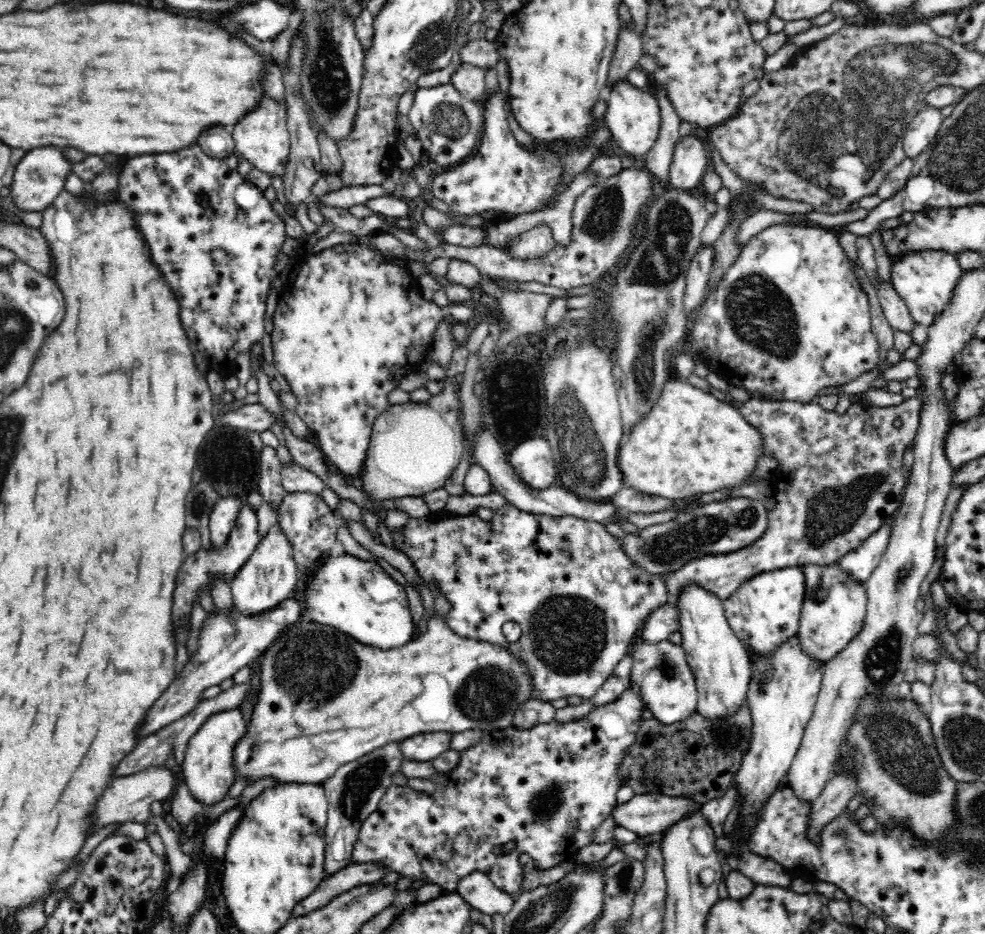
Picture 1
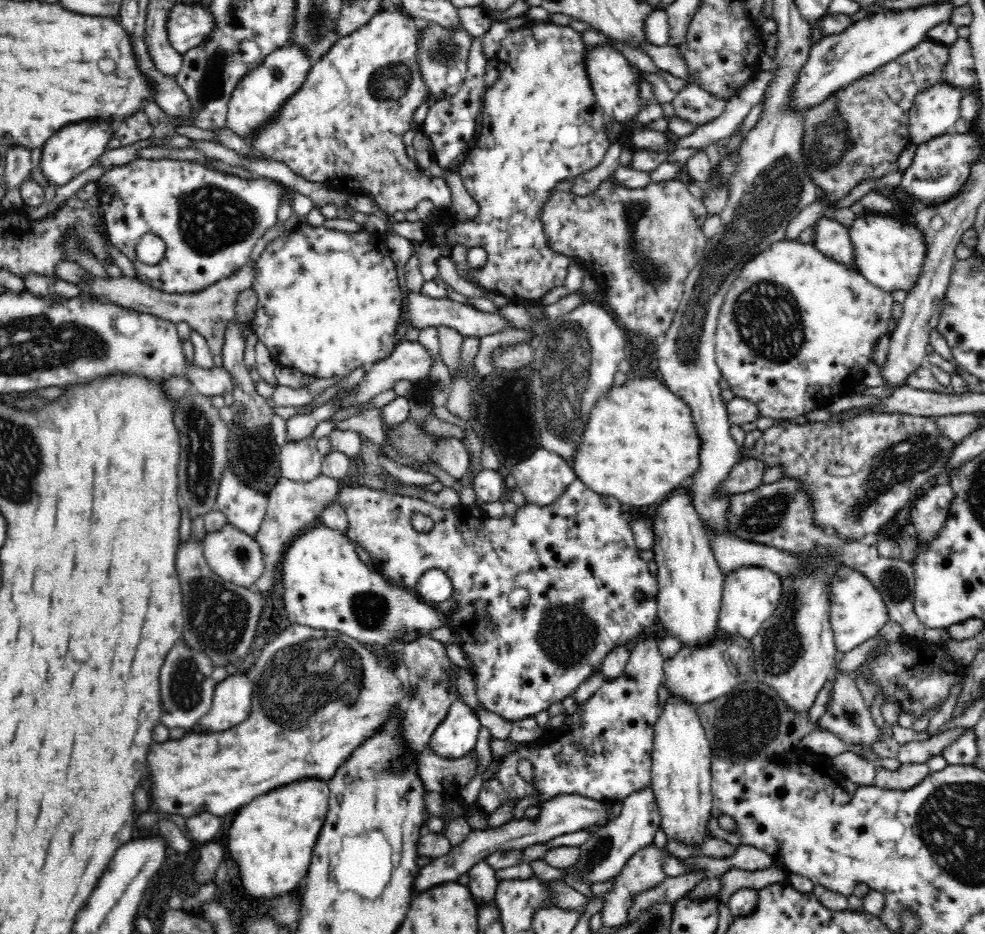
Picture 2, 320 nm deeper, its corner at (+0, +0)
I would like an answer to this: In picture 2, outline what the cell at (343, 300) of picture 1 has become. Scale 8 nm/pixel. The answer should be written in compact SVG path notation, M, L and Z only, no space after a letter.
M305 221L305 224L298 225L291 231L279 234L272 239L261 252L254 266L254 282L252 289L257 294L257 303L254 311L254 318L251 320L253 333L270 350L276 364L284 367L294 368L315 376L315 378L328 378L328 376L342 376L350 374L358 366L372 364L386 359L395 348L397 324L399 320L402 293L398 285L396 267L390 257L390 248L384 237L380 234L369 233L365 230L358 232L344 232L338 229L328 229L324 225L313 226Z

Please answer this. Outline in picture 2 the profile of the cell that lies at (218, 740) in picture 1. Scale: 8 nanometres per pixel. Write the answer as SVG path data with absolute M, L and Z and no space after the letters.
M234 673L217 683L210 710L198 721L197 730L201 732L220 732L231 729L244 722L252 710L253 682L247 673Z

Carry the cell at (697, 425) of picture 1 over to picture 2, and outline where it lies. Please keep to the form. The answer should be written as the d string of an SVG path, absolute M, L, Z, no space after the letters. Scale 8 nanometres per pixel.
M631 377L621 386L610 388L590 410L580 446L574 456L573 470L590 490L606 497L617 498L622 504L652 507L674 488L681 486L686 476L692 476L699 466L700 441L692 415L677 395L653 378Z

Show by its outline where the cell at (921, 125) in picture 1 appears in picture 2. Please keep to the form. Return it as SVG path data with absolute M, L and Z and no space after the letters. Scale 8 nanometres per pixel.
M949 82L934 83L920 90L909 112L909 137L916 145L928 142L937 135L952 131L960 114L962 88Z

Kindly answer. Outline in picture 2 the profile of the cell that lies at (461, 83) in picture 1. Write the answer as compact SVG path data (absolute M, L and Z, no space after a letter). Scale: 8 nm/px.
M414 19L414 25L416 25L418 31L420 31L420 38L418 38L418 44L416 44L418 45L418 48L416 48L416 61L418 61L418 76L422 77L422 81L424 81L424 85L426 85L426 92L428 92L426 99L432 103L454 96L466 78L468 59L474 37L468 30L462 27L461 22L460 26L454 26L454 28L450 28L450 30L435 22L423 19Z

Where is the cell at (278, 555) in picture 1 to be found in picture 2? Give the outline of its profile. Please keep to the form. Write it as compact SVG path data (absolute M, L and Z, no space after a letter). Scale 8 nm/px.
M324 473L316 478L310 478L308 482L296 482L284 476L280 477L276 484L268 490L266 514L260 524L260 530L255 534L263 552L265 573L255 582L255 590L259 592L270 590L274 584L274 576L278 575L282 558L294 538L298 538L306 529L316 525L316 518L322 512L324 506L332 500L336 500L340 490L338 480Z

